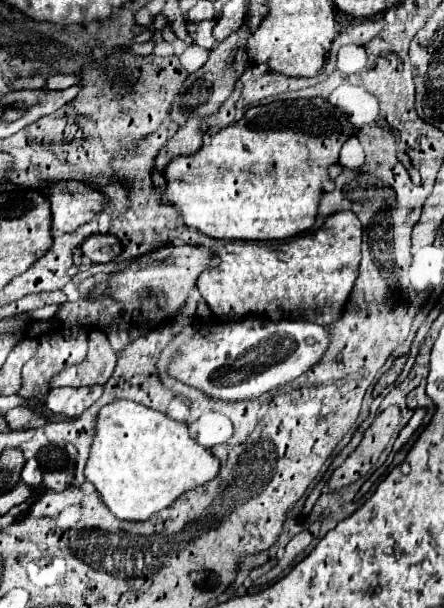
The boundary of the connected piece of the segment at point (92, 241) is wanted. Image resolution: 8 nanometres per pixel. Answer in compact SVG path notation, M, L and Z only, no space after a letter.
M94 234L84 240L80 250L84 256L90 258L92 264L106 264L106 262L112 262L122 252L122 246L116 236Z

